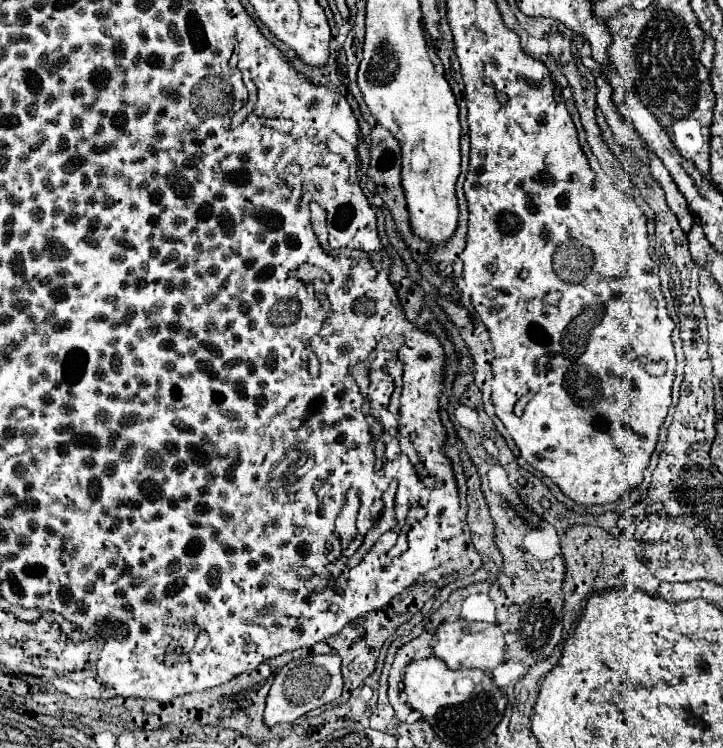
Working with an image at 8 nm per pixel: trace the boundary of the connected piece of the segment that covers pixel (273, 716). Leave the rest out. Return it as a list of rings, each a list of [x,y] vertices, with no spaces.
[[[338,654],[308,656],[304,660],[294,660],[290,664],[286,664],[274,676],[274,684],[266,698],[264,724],[268,728],[272,728],[282,722],[294,722],[296,718],[304,716],[306,712],[310,712],[314,708],[322,708],[322,706],[338,700],[340,694],[342,694],[342,674],[340,674],[340,656]]]

